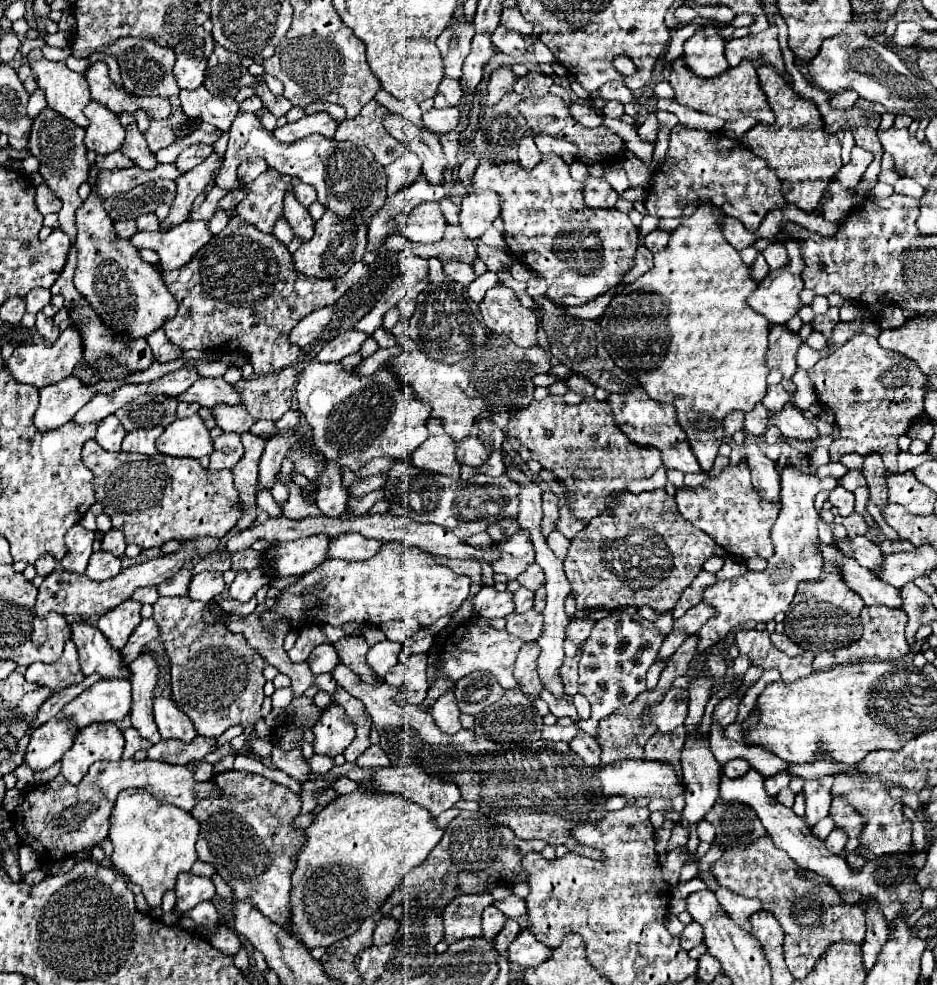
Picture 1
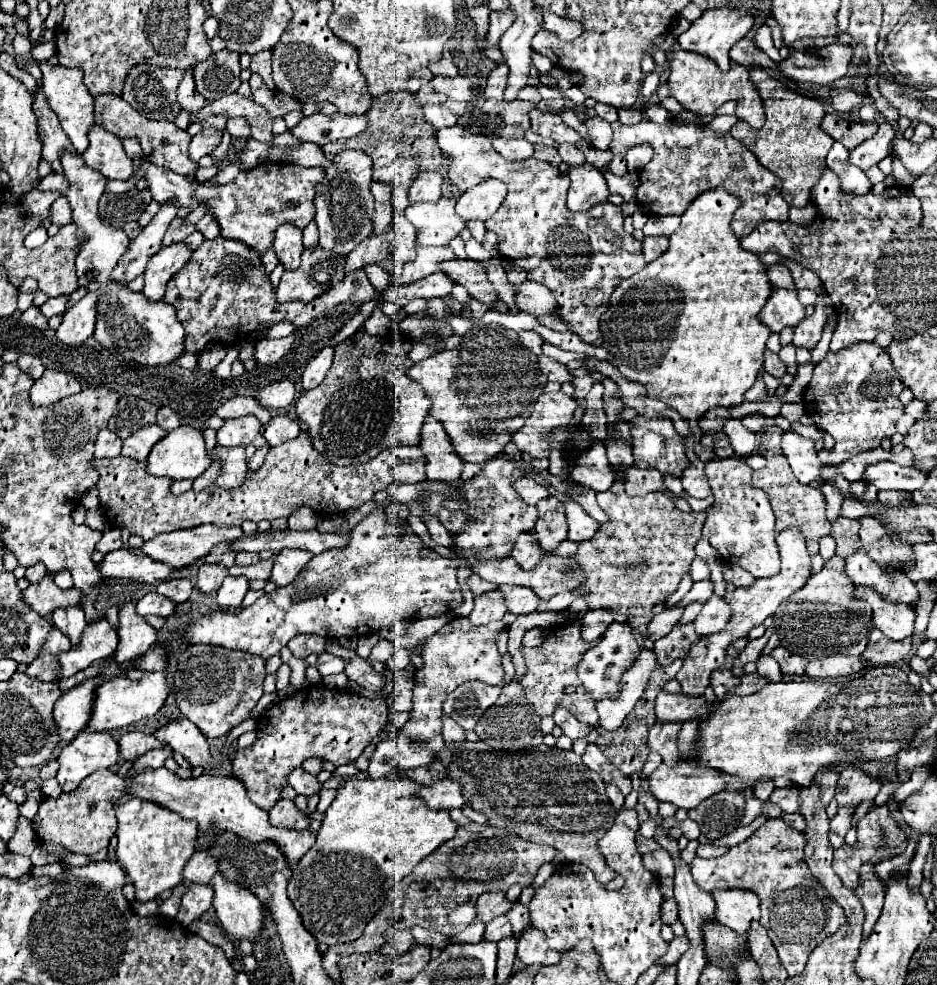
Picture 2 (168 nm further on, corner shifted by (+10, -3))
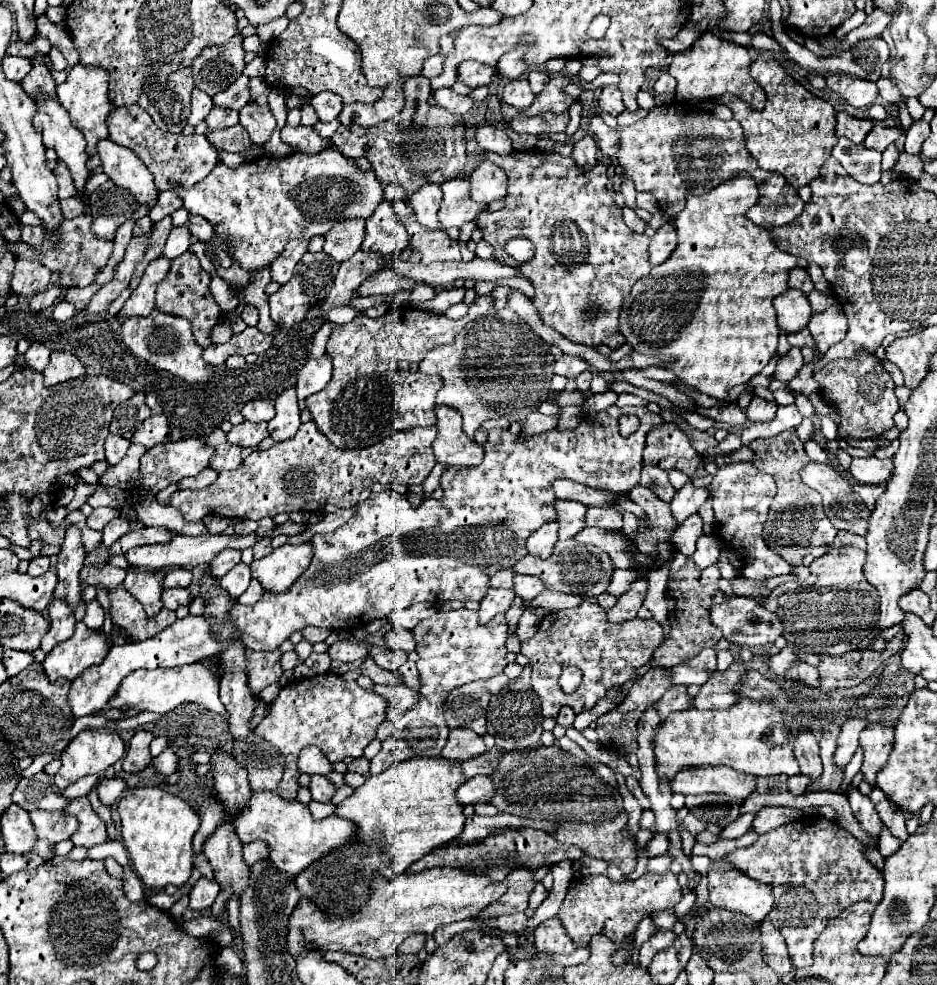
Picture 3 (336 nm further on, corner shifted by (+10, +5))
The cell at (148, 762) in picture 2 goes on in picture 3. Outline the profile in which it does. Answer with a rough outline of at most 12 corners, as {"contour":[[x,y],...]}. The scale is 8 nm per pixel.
{"contour":[[122,777],[98,785],[102,805],[114,805],[128,789]]}

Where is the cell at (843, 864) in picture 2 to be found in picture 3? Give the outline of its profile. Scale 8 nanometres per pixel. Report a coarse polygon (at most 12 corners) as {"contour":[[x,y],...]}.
{"contour":[[826,817],[720,857],[772,883],[768,919],[794,967],[883,875]]}

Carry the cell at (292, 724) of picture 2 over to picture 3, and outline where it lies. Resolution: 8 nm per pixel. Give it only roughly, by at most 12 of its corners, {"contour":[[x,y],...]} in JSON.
{"contour":[[336,673],[280,689],[256,727],[298,791],[298,753],[362,757],[384,697]]}

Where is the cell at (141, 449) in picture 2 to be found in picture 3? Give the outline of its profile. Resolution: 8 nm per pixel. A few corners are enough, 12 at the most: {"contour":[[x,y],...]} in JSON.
{"contour":[[152,415],[130,441],[152,449],[170,439],[166,415]]}

